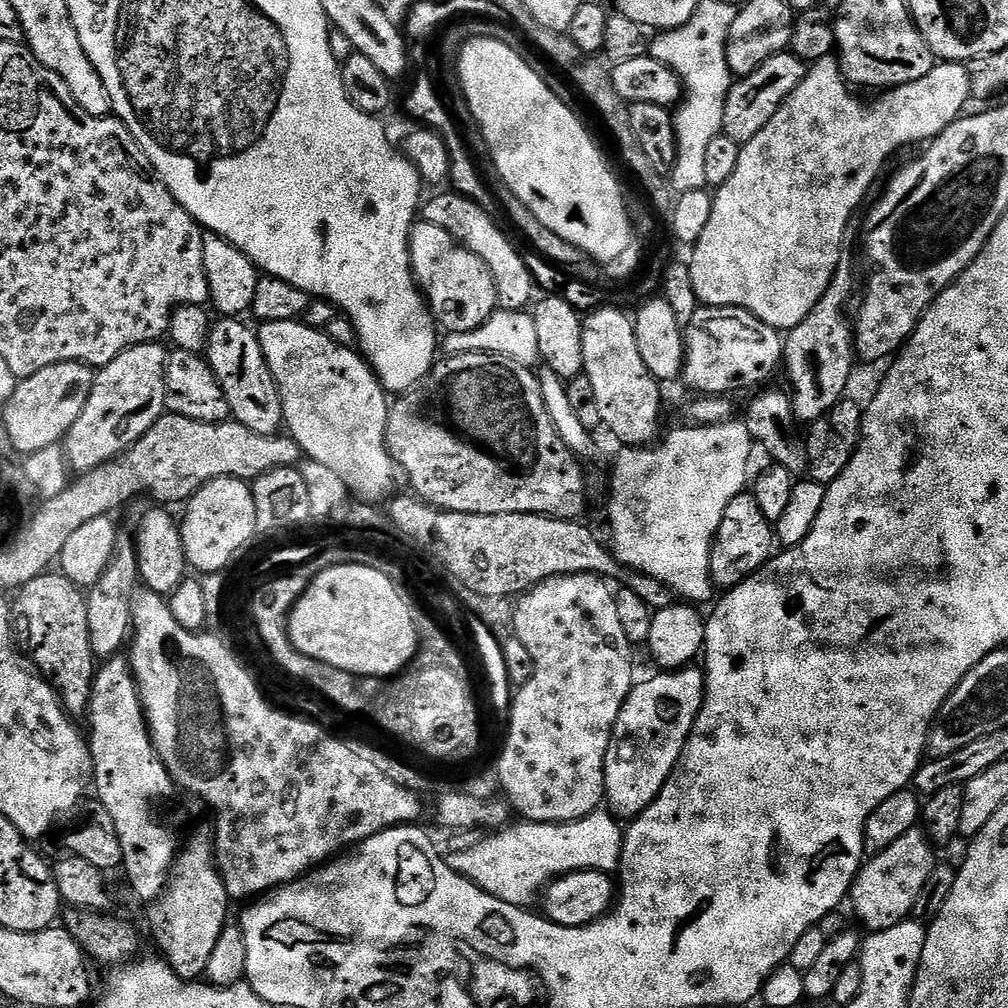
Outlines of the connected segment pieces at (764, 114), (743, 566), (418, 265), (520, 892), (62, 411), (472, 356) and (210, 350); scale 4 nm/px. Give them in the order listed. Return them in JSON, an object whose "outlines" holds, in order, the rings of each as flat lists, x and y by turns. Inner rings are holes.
{"outlines":[[[785,50,762,62,762,66,748,76,739,77,726,98,723,135,734,138,734,142,740,145,750,142,750,138,754,138,754,134,758,134,758,130,762,130,762,126,766,126,766,122,778,114,778,106,782,106,782,102,794,94,805,71,804,61,799,60,791,50]],[[751,491,739,492,726,506,726,514,722,514,722,526,718,526,716,537,712,543,710,554,710,574,712,583,717,589,727,590,741,584,758,569,771,560,774,555,774,526,762,514,758,502,752,497]],[[421,219,412,225,408,245,416,283,428,302,433,320,445,333,474,330,497,311,494,274,490,274,486,262,482,262,478,254,462,247,453,236,446,234,446,230,442,230,442,226]],[[597,810,591,812,586,818,575,820,569,824,530,824,527,822,514,824,501,827,499,830,485,835,488,836,485,840,480,840,477,844,472,844,469,848,454,853,453,856,449,855,447,857,449,866,459,876,465,876,470,882,474,882,486,894,490,894,494,898,502,898,502,902,510,902,519,908,528,908,535,900,537,903,538,897,557,876,586,870,598,870,612,874,620,867,625,829,621,827,617,817,613,816,611,811]],[[62,362,38,370,30,378,19,381,11,398,2,405,2,423,10,434,10,442,20,454,46,450,46,446,60,444,67,436,70,426,78,422,86,407,86,398,96,381,96,372,88,364]],[[458,352,444,359,388,409,388,452,397,469,408,475,411,491,445,512,544,515,573,521,582,517,588,504,585,465,558,438,542,402,539,375,527,364,513,364,488,352]],[[240,318,217,321,208,333,206,359,214,370,214,378,218,378,222,386,222,394,226,394,226,402,230,402,231,419,246,426,246,430,254,430,254,434,277,435,284,428,282,398,274,374,270,374,270,366,262,354,257,329,243,324,245,321]]]}

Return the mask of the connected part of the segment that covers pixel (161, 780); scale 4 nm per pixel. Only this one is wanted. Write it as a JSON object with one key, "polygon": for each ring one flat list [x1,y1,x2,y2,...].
{"polygon":[[117,654,105,659,99,665,96,677,92,679,92,697,88,703,86,721,88,720,87,731,90,733,88,748,92,752,92,779,94,781,94,796,98,799,99,807,106,809,110,818,114,818,114,826,118,826,118,838,122,838,122,854,124,862,122,872,128,875,128,880,132,883,132,888,136,891,138,899,144,903,144,912,148,915,148,928,152,931,152,936,156,939,156,944,160,947,159,955,170,965,183,980,196,982,207,973,210,966,210,954,214,951,214,946,218,946,218,938,222,938,222,930,229,923,228,904,230,897,224,879,220,876,220,870,216,867,216,838,214,828,211,823,199,820,192,812,187,812,182,805,176,801,178,789,172,780,172,775,166,770,166,766,158,758,158,754,152,745,152,736,148,732,148,721,144,719,144,707,140,701,140,692,136,689,136,680,132,676,132,665,127,659,123,660,123,655]]}

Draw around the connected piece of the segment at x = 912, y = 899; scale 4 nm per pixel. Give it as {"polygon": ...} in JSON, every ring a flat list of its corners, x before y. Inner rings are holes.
{"polygon":[[917,826,906,830,906,834,898,838,898,842,886,846,886,850,882,850,877,856,865,859,852,884,850,904,852,900,857,918,868,927,869,933,890,930,890,926,898,926,898,922,913,915,922,894,922,886,926,886,930,874,937,866,938,857,935,854,937,855,933,845,928,843,923,827]]}

